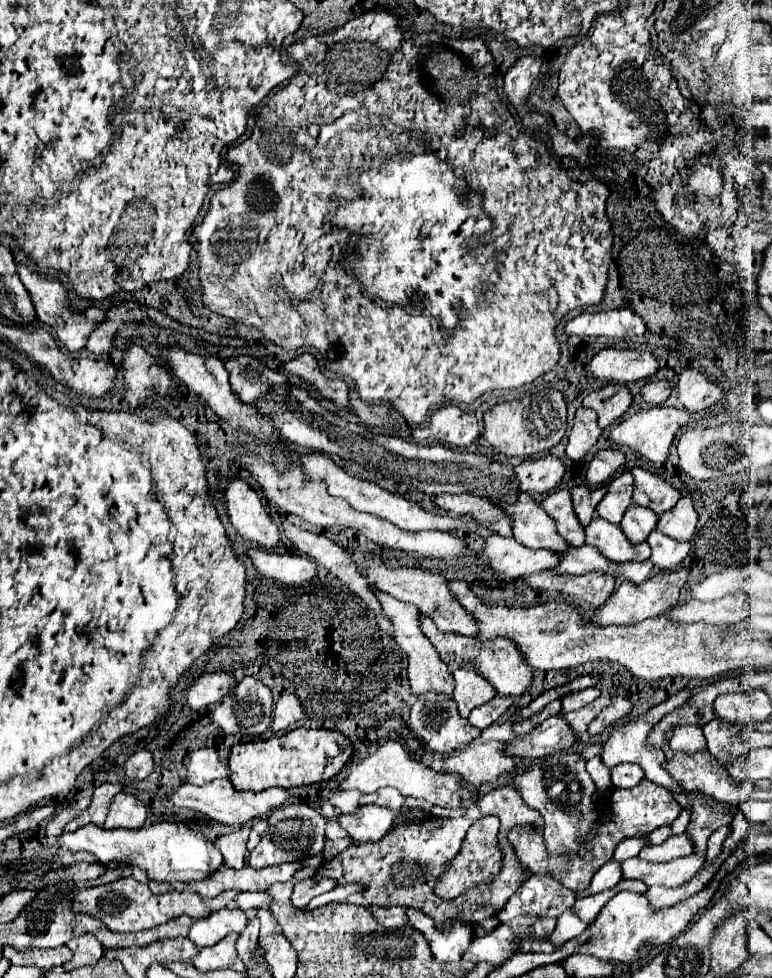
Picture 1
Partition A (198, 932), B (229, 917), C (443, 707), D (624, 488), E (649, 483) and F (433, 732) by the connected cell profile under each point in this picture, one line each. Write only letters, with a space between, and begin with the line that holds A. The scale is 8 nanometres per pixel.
A B
C F
D
E

